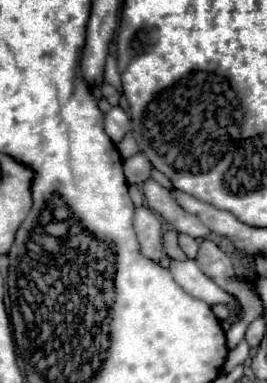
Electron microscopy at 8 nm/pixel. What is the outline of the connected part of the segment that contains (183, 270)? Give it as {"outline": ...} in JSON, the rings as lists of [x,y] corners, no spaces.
{"outline":[[[170,260],[170,268],[168,268],[174,276],[174,280],[194,298],[204,300],[208,306],[214,304],[230,304],[234,298],[224,292],[220,286],[216,286],[208,276],[204,276],[204,272],[198,268],[198,264],[194,260]]]}

